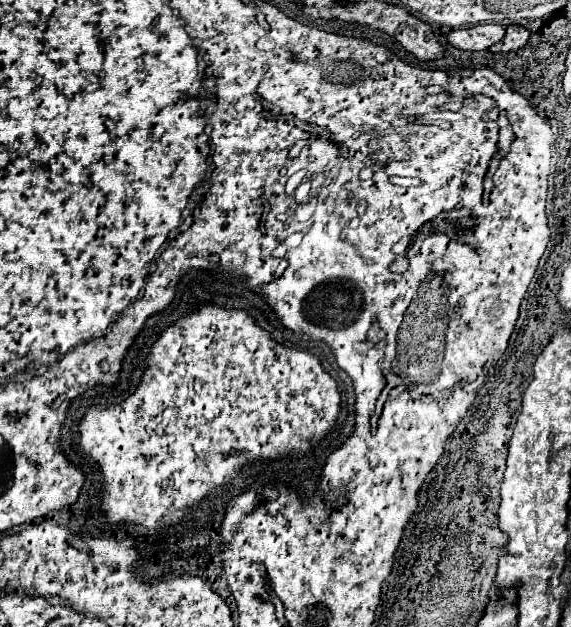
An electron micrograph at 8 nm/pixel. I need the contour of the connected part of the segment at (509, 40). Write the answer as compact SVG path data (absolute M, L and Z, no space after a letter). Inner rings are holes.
M507 26L507 32L503 36L503 40L499 44L493 44L493 48L489 48L491 52L511 52L511 50L519 50L527 44L529 40L529 30L525 30L523 26Z

